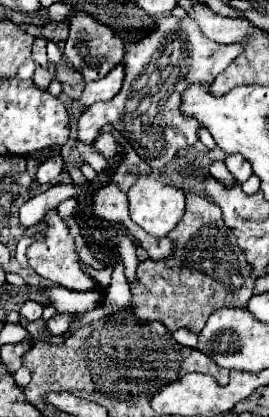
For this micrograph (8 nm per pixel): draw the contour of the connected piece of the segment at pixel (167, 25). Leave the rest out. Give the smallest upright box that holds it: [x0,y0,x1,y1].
[77,18,243,168]

